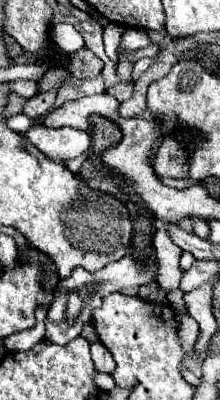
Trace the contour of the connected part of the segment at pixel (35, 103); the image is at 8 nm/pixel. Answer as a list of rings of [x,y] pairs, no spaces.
[[[56,90],[39,92],[27,101],[22,113],[34,119],[44,116],[53,106],[56,96]]]

